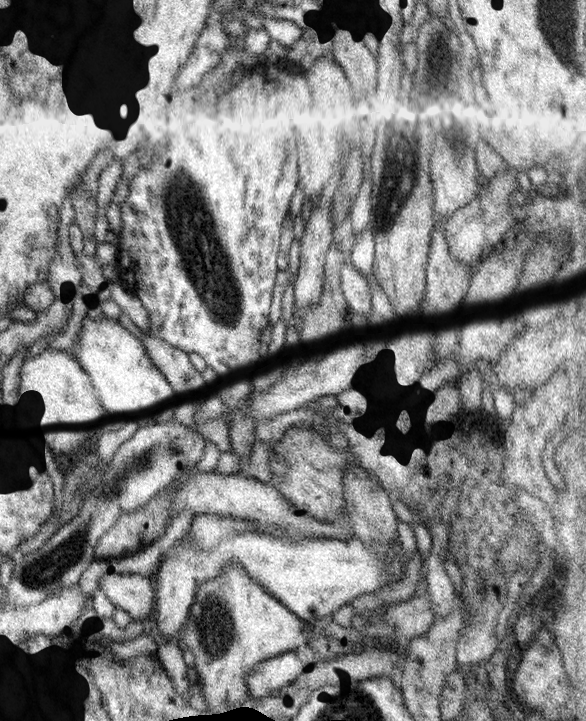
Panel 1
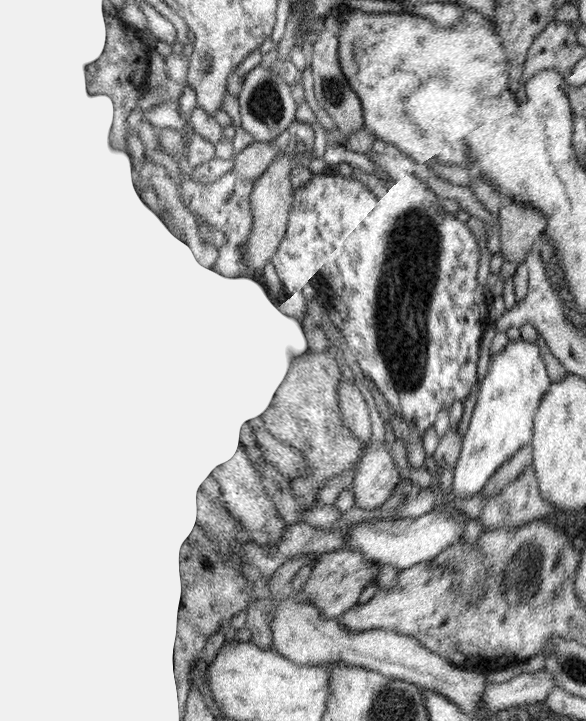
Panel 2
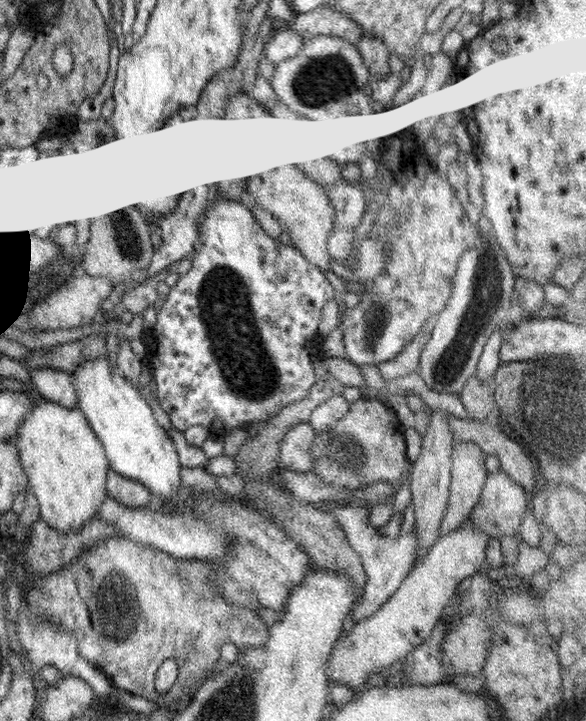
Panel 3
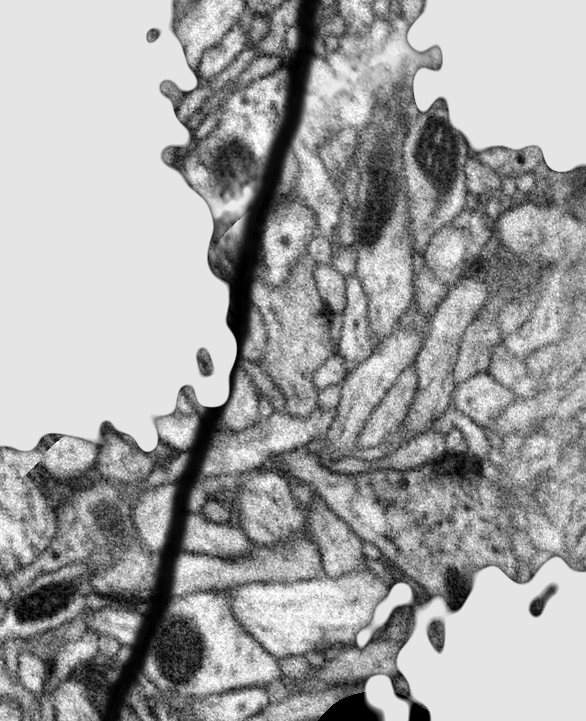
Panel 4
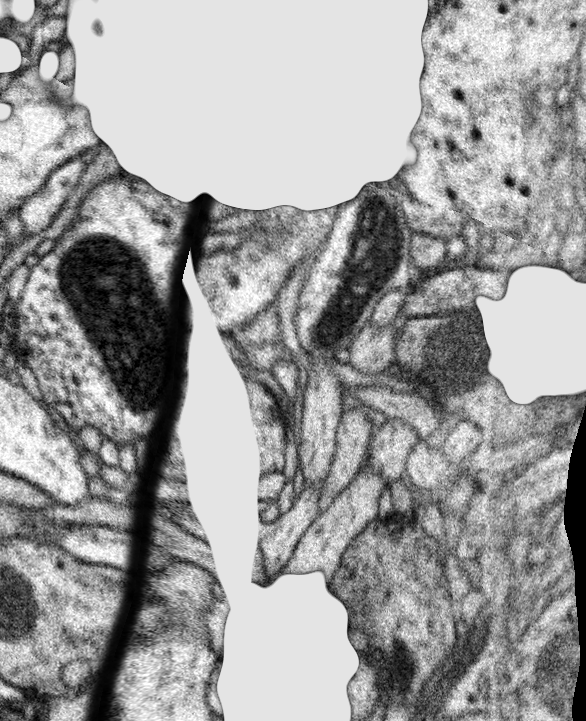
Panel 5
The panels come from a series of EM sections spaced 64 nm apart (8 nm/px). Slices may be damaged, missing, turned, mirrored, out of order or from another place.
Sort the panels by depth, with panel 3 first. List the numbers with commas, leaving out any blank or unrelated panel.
3, 5, 2, 4, 1

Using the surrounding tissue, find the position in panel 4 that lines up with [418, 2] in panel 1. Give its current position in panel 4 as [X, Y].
[395, 20]

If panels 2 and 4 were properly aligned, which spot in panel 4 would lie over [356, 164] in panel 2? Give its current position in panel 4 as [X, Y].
[254, 57]

